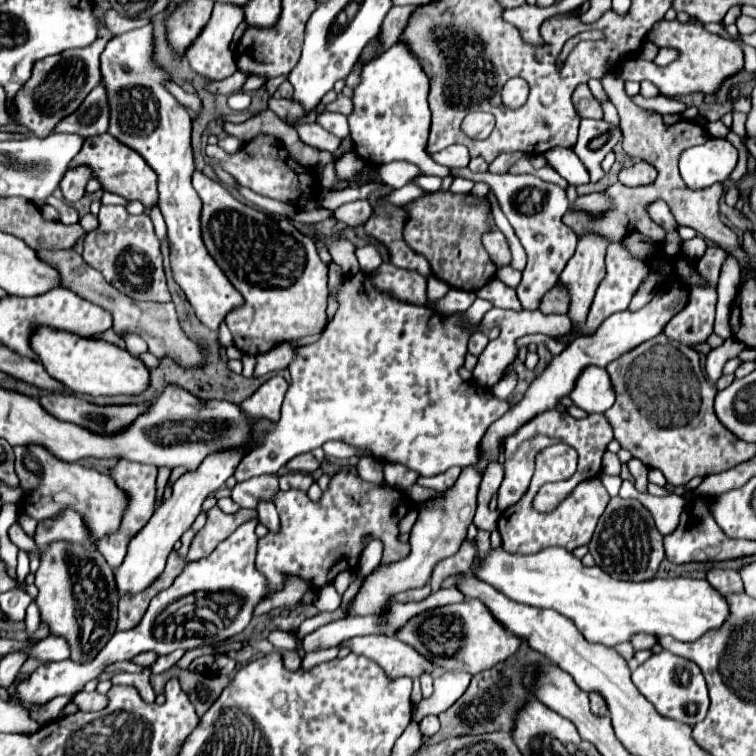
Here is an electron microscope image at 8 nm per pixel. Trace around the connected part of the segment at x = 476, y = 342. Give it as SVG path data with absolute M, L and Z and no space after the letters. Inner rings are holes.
M474 333L472 337L470 337L470 343L468 343L468 351L472 353L472 355L480 355L482 353L482 349L488 345L488 337L484 335L484 333Z

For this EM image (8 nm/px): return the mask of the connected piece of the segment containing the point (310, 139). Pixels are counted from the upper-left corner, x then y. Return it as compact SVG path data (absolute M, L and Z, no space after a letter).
M306 123L306 125L300 125L296 127L298 129L298 135L300 139L306 143L306 145L312 145L316 149L326 149L326 151L332 151L334 157L338 159L340 157L340 139L330 135L326 129L322 129L320 125L316 123Z

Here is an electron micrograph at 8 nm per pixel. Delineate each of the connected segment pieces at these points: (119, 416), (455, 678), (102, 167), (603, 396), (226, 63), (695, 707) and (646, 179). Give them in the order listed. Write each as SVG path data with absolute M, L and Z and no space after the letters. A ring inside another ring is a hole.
M50 393L40 397L40 405L60 421L70 421L80 427L86 427L94 433L114 433L128 423L132 423L140 413L148 409L146 405L112 405L98 407L84 401L78 395L60 395Z
M442 673L434 679L434 693L428 699L422 699L418 705L414 705L412 717L418 723L418 719L424 719L426 715L440 715L446 711L470 685L472 675L470 673Z
M110 133L88 137L86 143L82 145L82 151L74 157L74 163L70 163L70 167L80 163L86 163L92 167L94 177L100 179L102 183L102 189L114 191L126 199L138 199L144 205L146 213L158 207L158 181L156 181L158 175L154 175L154 169L134 149L126 147L124 143L114 139Z
M586 367L570 393L574 405L588 413L604 413L614 405L614 389L610 377L600 367Z
M216 3L210 21L206 23L206 27L200 31L198 39L186 49L186 57L190 61L192 71L196 71L198 75L210 79L210 81L220 81L230 77L236 71L236 63L234 63L234 53L230 51L230 41L232 41L232 33L234 29L244 21L244 11L236 5L226 5L226 3Z
M670 651L652 655L646 663L638 665L632 671L634 685L638 691L656 707L662 717L682 721L686 725L696 725L706 717L708 711L708 689L700 667L688 659L682 659Z
M638 161L632 167L622 169L618 173L618 179L620 179L620 183L624 183L628 187L640 187L640 185L650 185L656 179L656 175L658 173L654 171L654 167L650 163Z

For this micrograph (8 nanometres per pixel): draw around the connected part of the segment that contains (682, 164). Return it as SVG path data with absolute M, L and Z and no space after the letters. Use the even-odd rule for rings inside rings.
M710 137L704 145L682 151L678 167L684 183L698 191L716 181L726 181L736 163L738 149L728 139Z

